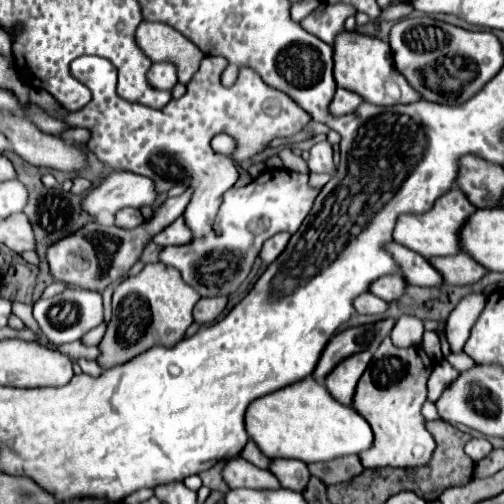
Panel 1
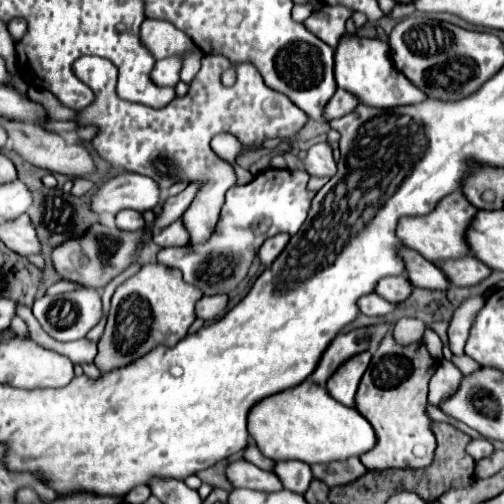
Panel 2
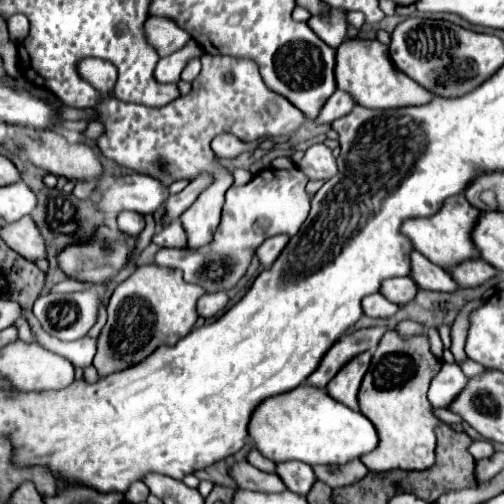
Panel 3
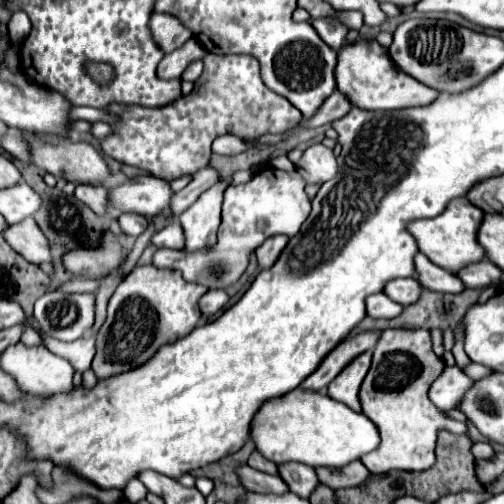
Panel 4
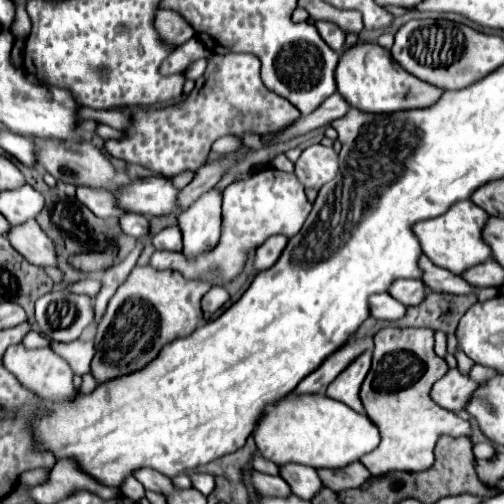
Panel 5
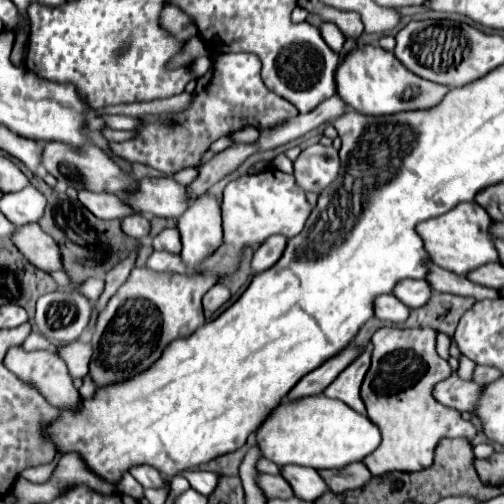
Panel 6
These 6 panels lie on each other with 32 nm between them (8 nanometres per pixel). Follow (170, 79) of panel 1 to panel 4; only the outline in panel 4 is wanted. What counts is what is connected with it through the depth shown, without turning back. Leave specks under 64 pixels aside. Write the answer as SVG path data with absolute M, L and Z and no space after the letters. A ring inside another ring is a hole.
M190 38L184 46L176 48L174 52L170 52L168 56L164 56L164 60L158 64L158 74L162 78L178 78L182 76L184 68L194 62L194 60L202 60L206 56L206 50L198 44L196 38Z

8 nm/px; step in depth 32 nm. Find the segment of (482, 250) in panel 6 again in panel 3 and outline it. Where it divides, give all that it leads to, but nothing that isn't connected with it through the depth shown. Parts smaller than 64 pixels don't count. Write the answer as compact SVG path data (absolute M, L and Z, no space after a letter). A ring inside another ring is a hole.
M458 194L458 196L448 198L438 214L434 214L430 218L406 220L402 224L402 232L412 240L412 244L416 246L418 252L422 252L434 264L440 264L442 268L448 270L466 260L480 258L480 252L472 240L472 232L474 232L478 218L480 218L480 210L474 208L472 204L468 204L464 194Z

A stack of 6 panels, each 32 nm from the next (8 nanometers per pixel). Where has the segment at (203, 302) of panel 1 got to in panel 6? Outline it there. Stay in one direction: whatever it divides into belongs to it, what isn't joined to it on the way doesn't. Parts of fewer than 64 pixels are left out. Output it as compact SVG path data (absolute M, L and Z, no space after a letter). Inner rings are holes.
M218 282L218 284L214 284L208 292L206 292L206 296L204 296L204 310L210 310L210 312L216 312L226 300L230 298L230 290L222 284L222 282Z

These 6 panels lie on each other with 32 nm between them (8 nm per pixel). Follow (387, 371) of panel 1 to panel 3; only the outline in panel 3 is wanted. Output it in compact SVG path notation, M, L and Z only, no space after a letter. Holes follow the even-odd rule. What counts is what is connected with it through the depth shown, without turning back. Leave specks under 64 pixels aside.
M386 330L382 336L374 356L372 364L362 380L360 392L358 392L358 402L360 402L360 412L376 426L380 444L376 450L364 454L360 460L370 472L388 472L388 470L426 470L434 462L434 446L436 446L436 426L442 424L440 418L436 418L434 408L430 400L426 398L428 386L432 378L440 372L440 360L430 352L430 342L426 332L420 332L410 338L402 338L396 330Z

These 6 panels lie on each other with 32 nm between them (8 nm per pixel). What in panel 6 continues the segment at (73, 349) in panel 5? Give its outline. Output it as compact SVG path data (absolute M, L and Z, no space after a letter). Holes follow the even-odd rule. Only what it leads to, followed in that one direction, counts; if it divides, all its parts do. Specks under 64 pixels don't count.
M72 342L68 346L60 346L60 356L68 364L72 378L84 378L88 374L88 362L90 362L90 344L84 342Z

